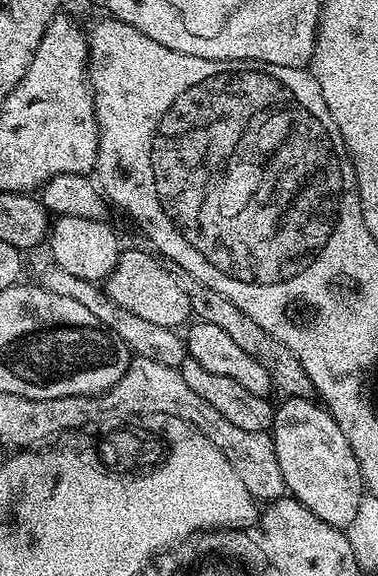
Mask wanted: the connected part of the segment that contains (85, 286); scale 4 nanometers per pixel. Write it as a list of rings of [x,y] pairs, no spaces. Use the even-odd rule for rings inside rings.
[[[54,266],[48,268],[48,272],[41,280],[42,287],[47,288],[53,294],[71,296],[77,302],[81,302],[81,306],[85,306],[85,310],[89,310],[89,314],[93,314],[93,318],[97,318],[97,322],[101,322],[113,335],[124,340],[136,357],[149,358],[153,362],[161,362],[161,366],[177,369],[184,360],[188,359],[184,337],[176,329],[157,326],[154,322],[145,322],[145,318],[137,318],[137,314],[129,314],[129,310],[121,310],[121,306],[117,306],[108,298],[106,291],[101,290],[98,283],[78,280],[73,278],[73,274]]]

